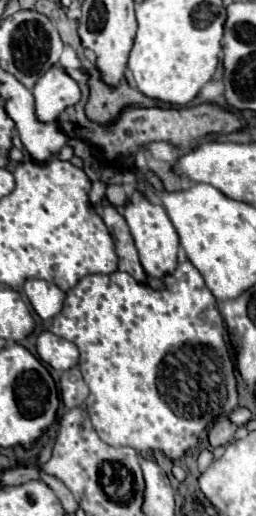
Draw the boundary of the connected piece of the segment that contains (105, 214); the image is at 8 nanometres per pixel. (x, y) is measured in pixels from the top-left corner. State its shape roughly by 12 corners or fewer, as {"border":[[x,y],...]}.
{"border":[[112,205],[102,219],[116,243],[118,271],[146,283],[126,219]]}

